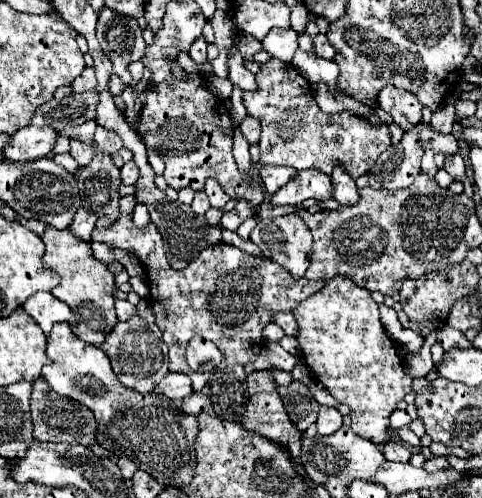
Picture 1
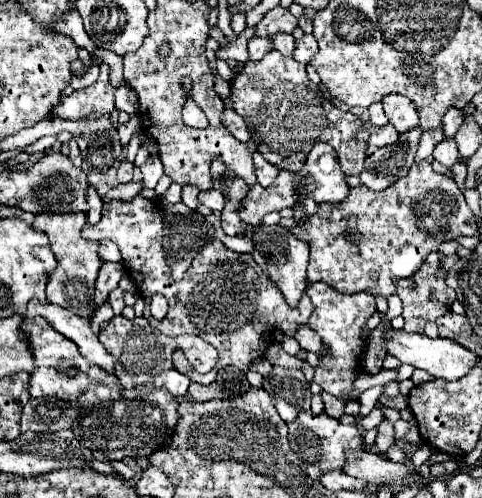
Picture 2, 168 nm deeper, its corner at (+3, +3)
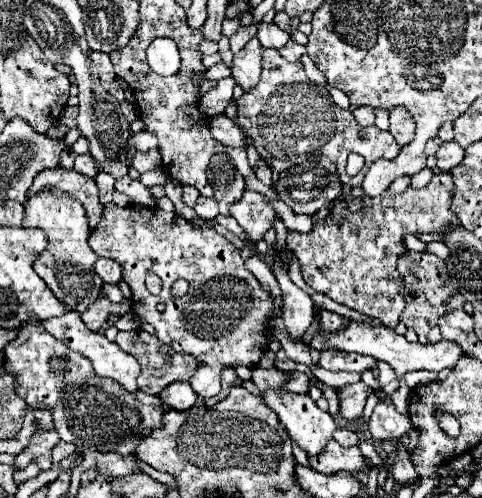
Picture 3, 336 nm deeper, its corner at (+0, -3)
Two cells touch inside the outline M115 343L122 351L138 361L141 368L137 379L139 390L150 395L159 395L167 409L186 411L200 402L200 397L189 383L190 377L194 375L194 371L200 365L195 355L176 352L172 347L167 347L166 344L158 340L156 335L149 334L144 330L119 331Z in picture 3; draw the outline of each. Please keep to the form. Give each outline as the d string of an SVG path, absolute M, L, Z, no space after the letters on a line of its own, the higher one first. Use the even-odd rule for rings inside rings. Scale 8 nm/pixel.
M144 330L119 331L115 343L122 351L138 361L141 373L137 379L137 386L139 390L150 395L159 395L165 386L176 381L189 381L200 365L195 355L176 352L172 347L167 347L166 344L158 340L156 335L149 334Z
M176 381L168 384L159 394L160 400L167 409L186 411L200 402L200 397L194 392L189 381Z

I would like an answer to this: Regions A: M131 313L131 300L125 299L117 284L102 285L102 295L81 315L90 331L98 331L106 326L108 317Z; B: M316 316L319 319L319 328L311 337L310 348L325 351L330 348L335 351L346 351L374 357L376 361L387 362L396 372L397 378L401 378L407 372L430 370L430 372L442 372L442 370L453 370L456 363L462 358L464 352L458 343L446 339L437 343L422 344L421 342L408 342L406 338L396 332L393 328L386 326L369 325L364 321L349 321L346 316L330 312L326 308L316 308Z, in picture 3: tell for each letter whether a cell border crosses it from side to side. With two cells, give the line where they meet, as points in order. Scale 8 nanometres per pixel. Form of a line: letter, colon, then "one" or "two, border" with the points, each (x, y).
A: two, border (102, 295), (113, 302), (124, 299)
B: two, border (349, 321), (337, 331), (326, 332), (319, 327)

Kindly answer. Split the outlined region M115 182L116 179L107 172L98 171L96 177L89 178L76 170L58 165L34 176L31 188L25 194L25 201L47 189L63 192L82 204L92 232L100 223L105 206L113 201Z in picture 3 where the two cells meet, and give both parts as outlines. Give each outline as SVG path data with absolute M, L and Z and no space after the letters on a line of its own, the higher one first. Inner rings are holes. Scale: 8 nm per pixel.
M60 165L57 168L42 170L34 176L31 188L25 194L25 201L47 189L55 189L78 200L85 209L91 232L97 228L104 208L100 205L94 178L89 178L73 169L62 168Z
M98 171L94 180L98 187L100 205L105 208L109 202L113 201L116 179L111 174L107 174L107 172Z

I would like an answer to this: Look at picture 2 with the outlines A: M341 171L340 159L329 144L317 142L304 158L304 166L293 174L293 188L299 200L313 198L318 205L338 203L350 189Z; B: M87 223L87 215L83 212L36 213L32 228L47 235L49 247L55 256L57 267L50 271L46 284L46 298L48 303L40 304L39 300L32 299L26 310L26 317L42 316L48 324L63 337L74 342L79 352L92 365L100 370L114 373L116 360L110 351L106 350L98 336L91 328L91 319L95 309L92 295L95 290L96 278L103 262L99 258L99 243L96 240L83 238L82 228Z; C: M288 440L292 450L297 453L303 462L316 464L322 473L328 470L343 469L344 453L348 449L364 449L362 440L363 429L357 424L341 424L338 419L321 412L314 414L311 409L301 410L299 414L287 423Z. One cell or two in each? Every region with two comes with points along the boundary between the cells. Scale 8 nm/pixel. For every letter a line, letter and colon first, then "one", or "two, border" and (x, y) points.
A: one
B: two, border (48, 303), (54, 303), (89, 317)
C: one

